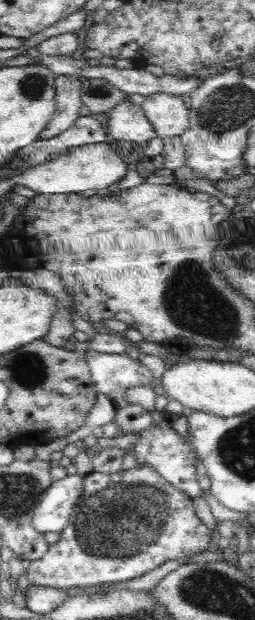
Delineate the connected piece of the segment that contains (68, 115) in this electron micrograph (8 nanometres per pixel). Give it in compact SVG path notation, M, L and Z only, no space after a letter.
M78 74L63 75L55 77L55 97L54 97L54 115L36 140L45 140L62 133L69 128L76 119L79 118L82 98L80 98L80 89L82 89L82 77Z

